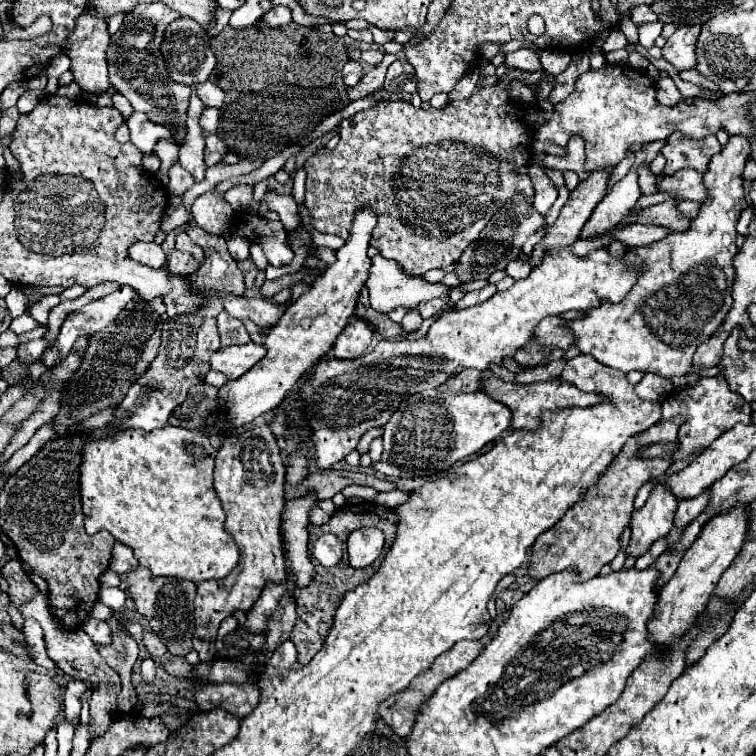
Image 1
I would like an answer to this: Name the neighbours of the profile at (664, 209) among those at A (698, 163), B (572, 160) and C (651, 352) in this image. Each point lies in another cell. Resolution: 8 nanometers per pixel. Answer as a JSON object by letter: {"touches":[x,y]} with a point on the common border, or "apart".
{"A":"apart","B":"apart","C":{"touches":[685,229]}}

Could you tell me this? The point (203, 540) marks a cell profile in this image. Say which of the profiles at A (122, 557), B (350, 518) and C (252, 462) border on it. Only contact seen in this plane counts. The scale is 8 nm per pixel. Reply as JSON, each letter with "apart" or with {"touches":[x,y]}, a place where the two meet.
{"A":{"touches":[130,549]},"B":"apart","C":{"touches":[222,525]}}

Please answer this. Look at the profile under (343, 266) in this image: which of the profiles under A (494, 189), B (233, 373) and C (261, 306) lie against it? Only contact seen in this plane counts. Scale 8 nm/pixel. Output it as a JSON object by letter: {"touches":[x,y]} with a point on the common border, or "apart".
{"A":{"touches":[374,226]},"B":{"touches":[252,366]},"C":{"touches":[279,319]}}

